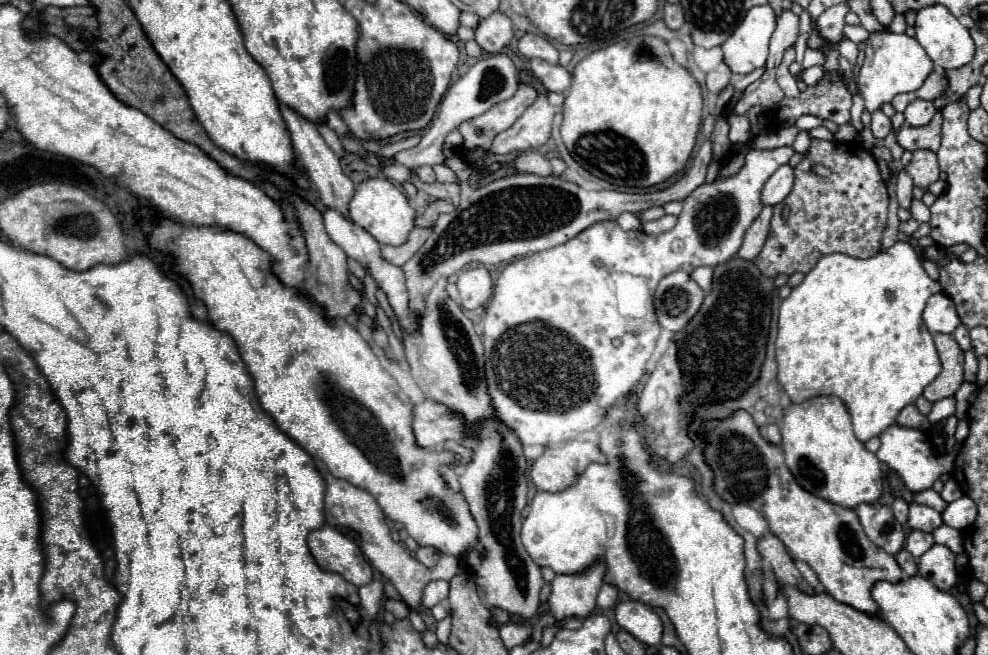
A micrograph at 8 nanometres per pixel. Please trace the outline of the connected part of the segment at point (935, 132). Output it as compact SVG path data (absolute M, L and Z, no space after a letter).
M938 111L928 125L922 125L922 127L904 125L898 131L898 143L908 151L916 151L916 149L938 151L938 147L940 147L940 127L942 127L942 113Z

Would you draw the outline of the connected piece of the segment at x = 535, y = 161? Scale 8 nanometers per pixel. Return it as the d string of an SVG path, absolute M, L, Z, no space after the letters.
M524 153L514 161L518 173L536 173L536 175L552 175L550 161L542 153Z

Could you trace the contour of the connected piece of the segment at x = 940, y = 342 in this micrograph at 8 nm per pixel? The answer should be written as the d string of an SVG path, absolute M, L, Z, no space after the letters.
M936 333L934 341L936 341L936 349L940 353L942 373L924 389L924 397L932 403L938 399L944 399L944 397L952 397L964 381L964 377L962 377L964 351L956 343L956 339L952 335Z

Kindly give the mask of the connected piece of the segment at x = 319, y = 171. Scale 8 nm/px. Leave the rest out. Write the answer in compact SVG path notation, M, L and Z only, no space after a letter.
M280 105L280 113L282 113L282 119L284 119L284 123L286 123L288 131L290 131L294 153L302 161L312 185L318 189L322 203L326 207L330 207L330 209L336 209L336 211L344 213L344 217L348 217L348 203L350 203L350 199L354 195L354 183L352 183L350 177L346 177L342 173L336 153L326 145L326 141L320 137L316 125L310 119L302 117L298 111L294 111L292 107L286 107L286 105Z

